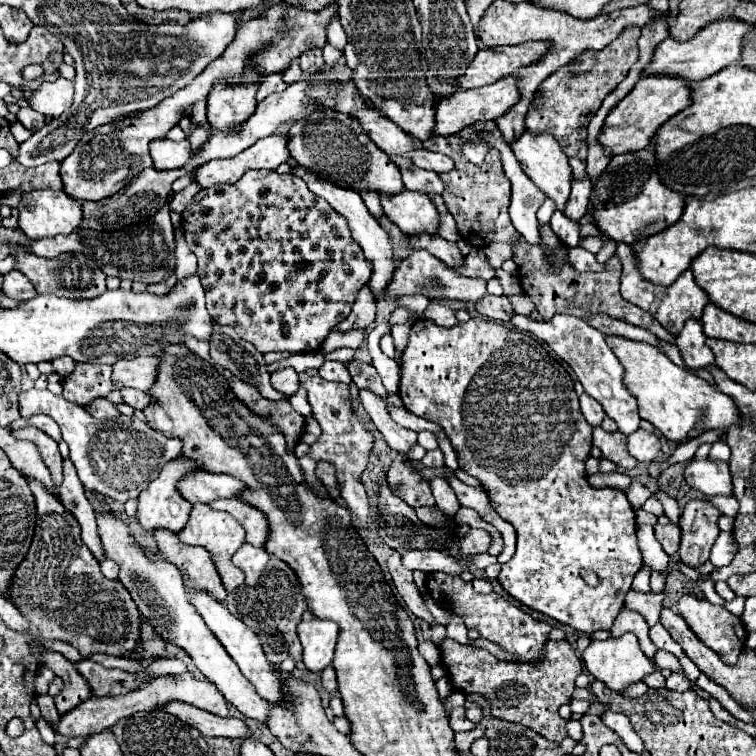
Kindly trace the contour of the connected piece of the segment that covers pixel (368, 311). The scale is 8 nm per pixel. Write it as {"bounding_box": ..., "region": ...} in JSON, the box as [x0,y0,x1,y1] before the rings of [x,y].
{"bounding_box":[337,284,375,332],"region":[[[365,284],[357,294],[357,300],[351,308],[351,314],[337,326],[337,330],[345,332],[351,328],[367,328],[373,320],[375,320],[375,300],[373,300],[369,286]]]}

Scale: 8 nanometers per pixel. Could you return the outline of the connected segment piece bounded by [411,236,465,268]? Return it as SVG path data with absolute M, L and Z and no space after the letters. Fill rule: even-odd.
M417 236L415 240L411 240L411 246L429 250L433 256L437 256L439 260L443 260L447 266L453 268L461 268L465 264L465 256L457 248L457 244L447 242L441 236Z

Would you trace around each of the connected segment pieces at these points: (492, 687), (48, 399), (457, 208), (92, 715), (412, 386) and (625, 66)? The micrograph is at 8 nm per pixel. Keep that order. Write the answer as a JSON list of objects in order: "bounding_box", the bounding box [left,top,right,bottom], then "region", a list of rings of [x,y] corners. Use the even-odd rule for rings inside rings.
[{"bounding_box":[439,638,583,742],"region":[[[445,638],[439,650],[441,650],[441,664],[449,674],[451,686],[465,694],[481,694],[491,706],[491,714],[495,718],[533,728],[547,740],[559,742],[567,736],[565,720],[559,716],[557,710],[561,704],[571,700],[575,678],[583,672],[583,664],[569,642],[549,640],[541,658],[531,664],[503,662],[497,660],[489,650],[465,646],[451,638]]]},{"bounding_box":[19,388,181,502],"region":[[[31,388],[27,392],[19,392],[19,412],[23,418],[31,414],[51,416],[63,432],[63,440],[71,450],[71,462],[75,464],[83,486],[119,502],[137,498],[137,494],[147,488],[151,480],[155,480],[159,468],[163,468],[167,460],[181,454],[179,438],[167,438],[135,416],[95,420],[89,416],[89,412],[85,412],[83,406],[73,404],[49,390]]]},{"bounding_box":[423,136,517,246],"region":[[[431,136],[431,140],[427,140],[423,146],[427,150],[433,152],[441,152],[447,154],[455,160],[455,168],[447,174],[439,174],[439,178],[447,184],[447,190],[443,194],[443,200],[449,208],[449,212],[453,214],[457,228],[463,236],[463,240],[467,240],[473,246],[487,246],[491,242],[507,242],[511,238],[517,238],[517,230],[509,220],[509,198],[511,198],[511,184],[503,172],[503,164],[501,164],[501,156],[499,150],[491,150],[487,154],[487,160],[481,166],[469,164],[461,152],[459,152],[459,144],[461,140],[457,136]]]},{"bounding_box":[53,672,227,738],"region":[[[185,672],[185,674],[179,674],[177,678],[159,678],[159,680],[155,680],[155,684],[145,684],[143,688],[137,688],[135,692],[129,692],[123,696],[115,696],[115,698],[91,696],[89,700],[79,704],[75,710],[63,714],[61,720],[53,726],[53,730],[67,736],[67,738],[89,736],[89,734],[95,734],[95,732],[101,732],[105,728],[115,726],[125,716],[133,716],[133,714],[143,712],[143,710],[149,712],[155,708],[163,708],[169,702],[185,702],[185,704],[191,704],[195,708],[213,712],[217,716],[227,716],[227,700],[221,696],[221,692],[215,688],[215,684],[211,684],[209,680],[199,680],[191,672]]]},{"bounding_box":[399,318,643,634],"region":[[[419,318],[413,326],[411,326],[411,334],[409,334],[409,344],[407,348],[401,352],[401,380],[399,380],[399,396],[403,400],[403,406],[425,418],[431,420],[435,424],[439,424],[447,438],[451,440],[457,458],[459,458],[459,468],[465,470],[467,474],[475,476],[481,480],[491,506],[497,510],[497,514],[511,522],[515,532],[517,532],[517,550],[515,556],[511,560],[501,566],[501,571],[497,577],[499,584],[503,586],[503,590],[513,596],[515,600],[519,600],[521,604],[561,622],[561,624],[569,624],[571,628],[585,632],[585,634],[593,634],[595,630],[609,630],[613,620],[617,618],[619,610],[623,608],[623,600],[627,590],[631,588],[633,576],[637,574],[637,570],[641,568],[643,560],[641,560],[641,550],[637,546],[637,536],[635,536],[635,510],[631,504],[627,504],[627,496],[623,490],[617,488],[591,488],[587,484],[587,474],[585,474],[585,460],[589,456],[591,450],[591,432],[593,428],[587,424],[587,420],[583,420],[583,414],[579,410],[579,400],[577,394],[573,390],[573,380],[569,376],[569,372],[561,366],[561,362],[545,348],[545,344],[541,344],[537,338],[533,338],[529,332],[519,332],[519,330],[511,330],[507,326],[483,320],[483,318],[469,318],[467,322],[459,322],[451,328],[445,326],[437,326],[435,322],[427,320],[427,318]],[[583,570],[591,570],[599,576],[599,586],[591,588],[585,584],[585,580],[581,578]]]},{"bounding_box":[525,28,641,160],"region":[[[625,28],[623,34],[619,34],[617,40],[613,40],[609,46],[597,52],[597,64],[591,72],[585,72],[579,78],[573,78],[569,74],[569,66],[565,64],[559,72],[551,74],[539,84],[539,90],[535,92],[535,98],[529,104],[529,110],[525,114],[525,130],[531,134],[551,134],[559,146],[563,148],[569,157],[579,160],[587,160],[587,126],[591,116],[599,110],[603,98],[627,76],[631,66],[637,62],[637,40],[639,40],[641,28]]]}]

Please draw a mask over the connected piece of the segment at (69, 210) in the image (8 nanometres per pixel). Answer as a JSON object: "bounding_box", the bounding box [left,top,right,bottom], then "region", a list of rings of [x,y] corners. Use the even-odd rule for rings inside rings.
{"bounding_box":[17,190,83,240],"region":[[[53,190],[27,192],[27,194],[23,194],[17,208],[19,208],[19,228],[31,240],[35,240],[35,238],[55,238],[59,234],[71,234],[83,220],[81,202],[67,196],[65,192],[53,192]]]}

